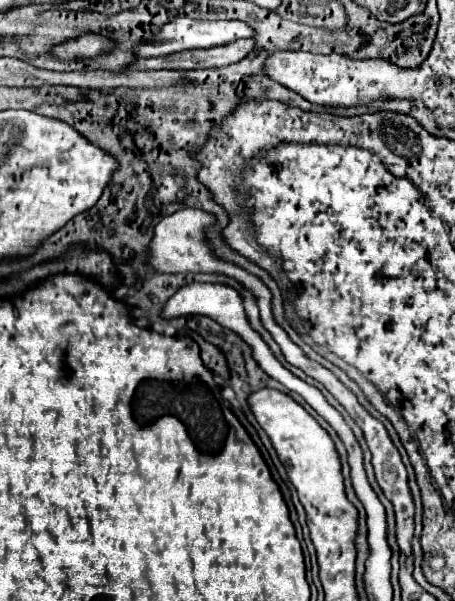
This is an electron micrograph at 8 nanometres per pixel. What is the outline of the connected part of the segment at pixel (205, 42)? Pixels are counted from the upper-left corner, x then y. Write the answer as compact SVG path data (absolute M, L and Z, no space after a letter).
M180 18L172 20L166 24L148 44L142 44L136 48L136 54L142 58L152 58L152 56L168 56L184 50L196 50L196 48L214 48L214 46L224 46L240 38L254 38L254 28L242 20L190 20L190 18Z

